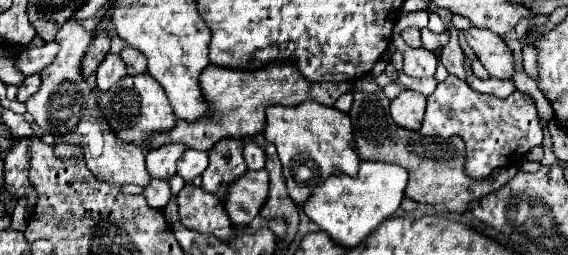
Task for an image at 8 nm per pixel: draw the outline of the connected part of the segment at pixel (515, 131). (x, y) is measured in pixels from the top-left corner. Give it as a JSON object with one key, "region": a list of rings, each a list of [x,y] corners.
{"region":[[[447,76],[445,82],[437,84],[435,92],[427,96],[427,110],[421,126],[425,136],[461,136],[465,142],[465,174],[475,180],[483,180],[495,168],[519,164],[527,152],[541,146],[543,128],[537,118],[535,104],[521,92],[499,100],[489,94],[475,92],[467,82],[457,76]]]}

